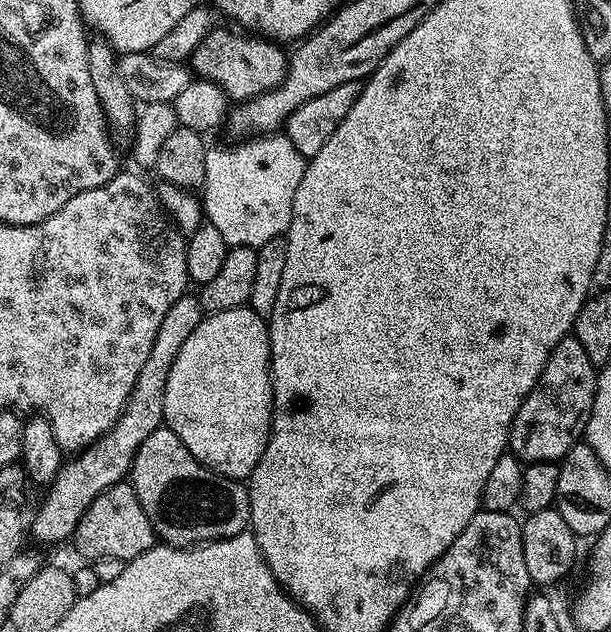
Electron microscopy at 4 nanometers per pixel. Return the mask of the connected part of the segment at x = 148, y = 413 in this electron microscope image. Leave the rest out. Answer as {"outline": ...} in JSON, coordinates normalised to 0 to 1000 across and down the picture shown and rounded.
{"outline":[[[300,467],[275,486],[268,505],[262,511],[262,519],[255,522],[255,543],[249,543],[249,555],[242,555],[242,568],[236,568],[236,581],[229,581],[229,593],[216,612],[216,625],[206,634],[200,653],[190,663],[190,669],[164,695],[152,698],[144,709],[133,712],[129,720],[121,720],[103,734],[98,747],[90,752],[74,775],[75,788],[62,799],[62,807],[56,812],[56,820],[47,820],[46,843],[57,850],[69,862],[92,862],[98,856],[113,858],[119,851],[124,834],[131,821],[144,809],[144,802],[164,782],[177,771],[195,766],[211,750],[223,714],[249,682],[267,677],[268,668],[268,612],[275,606],[275,587],[282,587],[282,574],[288,574],[288,562],[295,562],[295,549],[301,549],[301,541],[308,538],[308,530],[327,517],[332,505],[331,479],[322,468]]]}

